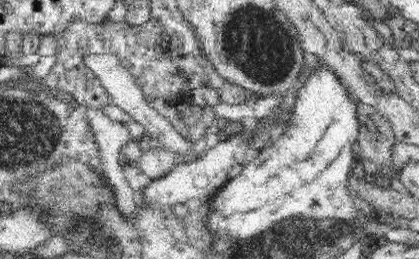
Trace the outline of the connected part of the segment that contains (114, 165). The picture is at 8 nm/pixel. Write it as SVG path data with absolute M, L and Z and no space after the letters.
M85 109L97 146L104 176L114 187L118 207L123 212L130 212L135 207L134 192L121 171L127 155L127 145L132 141L130 129L119 118L110 119L98 110Z

